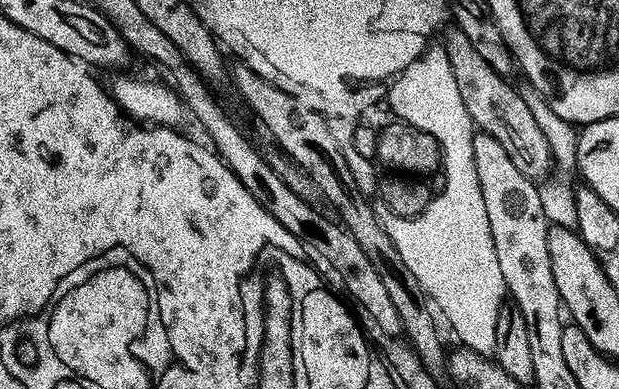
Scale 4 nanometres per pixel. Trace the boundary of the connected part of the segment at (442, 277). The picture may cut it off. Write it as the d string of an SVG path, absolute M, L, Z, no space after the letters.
M428 48L414 62L416 66L406 67L391 79L386 99L388 98L393 112L396 113L393 115L399 121L409 122L414 128L426 132L435 140L440 151L439 165L442 170L444 166L444 187L428 201L428 206L418 216L403 218L391 214L380 204L375 207L376 218L401 256L402 264L417 280L431 305L444 313L444 318L452 325L453 332L461 338L460 342L476 353L492 356L495 352L498 312L506 297L506 291L502 268L498 268L498 252L494 252L494 236L490 236L486 200L482 200L482 188L478 184L478 168L474 168L474 123L470 112L466 112L466 104L462 104L462 96L458 93L454 72L450 72L450 60L446 52L442 48Z

